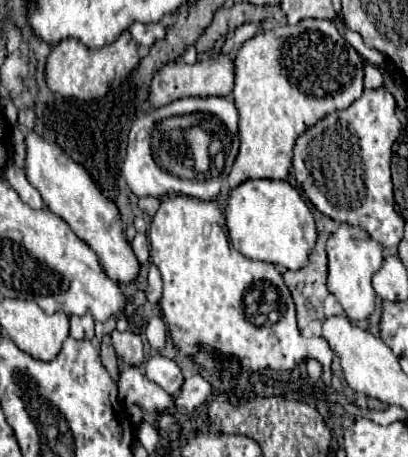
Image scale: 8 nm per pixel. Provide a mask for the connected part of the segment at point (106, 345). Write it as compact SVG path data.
M105 337L101 341L101 361L105 365L105 369L111 373L111 379L117 383L119 379L119 367L117 367L117 355L115 355L115 349L113 349L113 343L109 337Z

